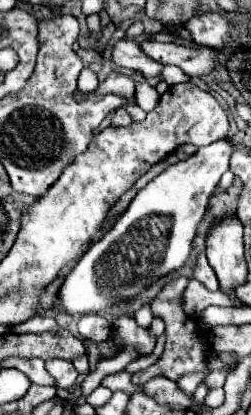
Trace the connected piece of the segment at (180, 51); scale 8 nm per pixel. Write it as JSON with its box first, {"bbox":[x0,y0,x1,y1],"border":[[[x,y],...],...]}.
{"bbox":[139,40,215,76],"border":[[[141,40],[139,48],[151,56],[151,60],[159,60],[163,66],[179,66],[187,76],[203,76],[209,74],[215,66],[215,50],[209,46],[177,46],[177,44],[161,44],[155,40]]]}

